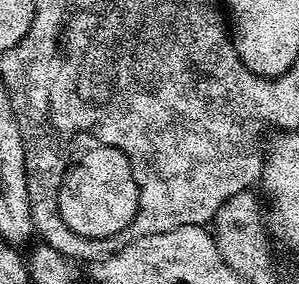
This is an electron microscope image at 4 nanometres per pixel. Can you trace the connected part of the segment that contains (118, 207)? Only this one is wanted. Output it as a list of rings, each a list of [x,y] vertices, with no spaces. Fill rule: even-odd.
[[[99,146],[82,153],[63,180],[58,208],[62,222],[83,240],[101,242],[122,235],[138,212],[138,187],[130,160],[117,147]]]

